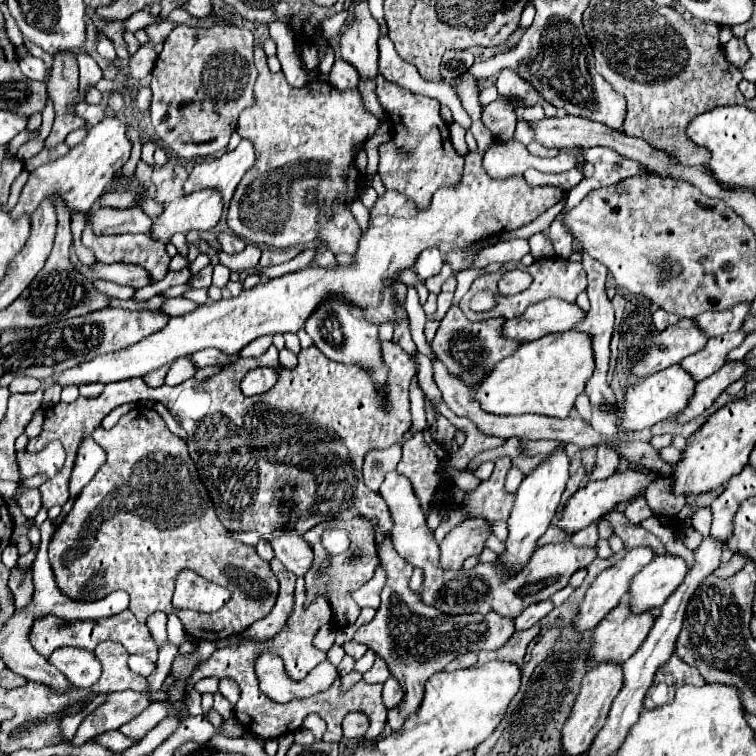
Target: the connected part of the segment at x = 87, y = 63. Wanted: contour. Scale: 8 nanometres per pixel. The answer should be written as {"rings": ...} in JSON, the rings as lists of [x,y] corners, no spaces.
{"rings":[[[78,53],[78,67],[80,67],[80,95],[84,97],[88,85],[94,85],[102,79],[102,69],[94,65],[88,53]]]}

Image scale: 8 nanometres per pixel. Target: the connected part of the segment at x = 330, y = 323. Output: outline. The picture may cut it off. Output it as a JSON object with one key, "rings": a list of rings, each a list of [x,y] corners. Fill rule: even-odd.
{"rings":[[[324,303],[320,311],[308,319],[304,325],[306,333],[312,337],[314,345],[332,361],[338,363],[354,363],[358,367],[364,367],[372,375],[372,383],[376,391],[386,391],[386,379],[388,379],[388,367],[382,361],[382,349],[378,339],[378,327],[368,323],[356,307],[344,307],[344,303]]]}

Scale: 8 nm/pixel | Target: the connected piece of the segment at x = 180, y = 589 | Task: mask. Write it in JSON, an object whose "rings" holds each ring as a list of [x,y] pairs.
{"rings":[[[182,571],[178,575],[174,607],[176,609],[198,609],[200,612],[211,613],[218,611],[230,599],[231,593],[224,587],[218,587],[206,579],[200,579],[192,571]]]}

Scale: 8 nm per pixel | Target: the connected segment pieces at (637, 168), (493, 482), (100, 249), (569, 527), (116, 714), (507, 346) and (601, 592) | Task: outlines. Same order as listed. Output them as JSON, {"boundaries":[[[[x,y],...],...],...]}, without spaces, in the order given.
{"boundaries":[[[[594,147],[594,149],[580,149],[582,159],[594,165],[594,177],[580,181],[574,189],[568,191],[568,201],[564,211],[568,207],[574,207],[576,199],[584,199],[584,195],[596,187],[606,187],[614,185],[620,181],[646,172],[647,168],[630,159],[624,159],[622,155],[616,155],[616,151],[606,149],[606,147]]],[[[502,457],[496,461],[496,469],[488,481],[482,481],[476,491],[466,493],[464,503],[460,505],[466,509],[468,517],[486,517],[486,519],[500,519],[506,521],[514,503],[514,495],[504,491],[504,479],[510,469],[510,459]]],[[[86,225],[82,241],[90,247],[100,263],[134,263],[150,271],[154,281],[164,279],[168,273],[170,255],[166,253],[164,243],[148,243],[148,237],[142,235],[94,235],[90,225]]],[[[628,469],[624,473],[616,473],[604,481],[590,481],[586,487],[578,489],[564,505],[562,509],[562,517],[556,521],[558,527],[562,527],[562,531],[568,531],[570,535],[578,533],[580,529],[588,527],[588,523],[600,519],[602,515],[610,513],[614,509],[614,505],[622,503],[622,501],[630,501],[634,495],[638,495],[640,491],[644,491],[652,481],[656,479],[656,475],[646,473],[646,471],[636,471],[636,469]]],[[[136,691],[110,693],[104,703],[100,703],[92,713],[84,717],[78,731],[70,739],[70,745],[78,747],[106,731],[118,729],[120,725],[140,715],[148,705],[150,705],[150,699],[146,695],[136,695]]],[[[450,307],[430,347],[436,351],[436,355],[440,355],[440,359],[444,359],[448,371],[454,371],[454,375],[458,375],[468,387],[474,387],[500,359],[508,357],[518,347],[510,339],[500,339],[498,329],[502,323],[504,319],[488,319],[488,321],[472,323],[464,317],[460,307]]],[[[636,547],[636,549],[628,549],[628,553],[616,563],[612,565],[610,569],[602,571],[594,583],[588,587],[586,595],[584,595],[584,601],[576,613],[576,617],[572,619],[572,625],[578,633],[584,633],[592,627],[596,627],[596,623],[600,623],[600,619],[604,619],[604,615],[608,615],[608,611],[612,611],[620,599],[624,597],[624,591],[628,589],[628,579],[632,579],[632,575],[636,575],[636,571],[640,571],[640,567],[648,565],[652,561],[652,551],[648,551],[648,547]]]]}

